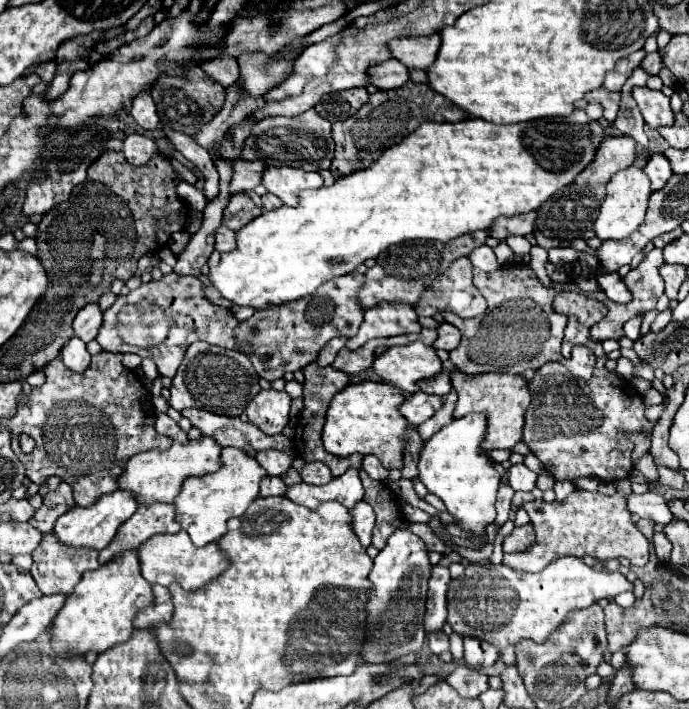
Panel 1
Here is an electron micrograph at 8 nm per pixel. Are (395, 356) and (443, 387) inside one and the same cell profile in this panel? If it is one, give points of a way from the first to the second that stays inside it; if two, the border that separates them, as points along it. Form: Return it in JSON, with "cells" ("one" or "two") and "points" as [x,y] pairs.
{"cells":"two","points":[[419,390],[419,382],[422,382],[424,379],[429,379],[434,375],[437,375],[443,368]]}

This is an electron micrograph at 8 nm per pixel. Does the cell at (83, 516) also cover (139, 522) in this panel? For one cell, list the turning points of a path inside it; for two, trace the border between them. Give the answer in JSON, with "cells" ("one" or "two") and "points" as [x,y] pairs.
{"cells":"two","points":[[99,552],[112,542],[120,525],[130,519],[140,505]]}

